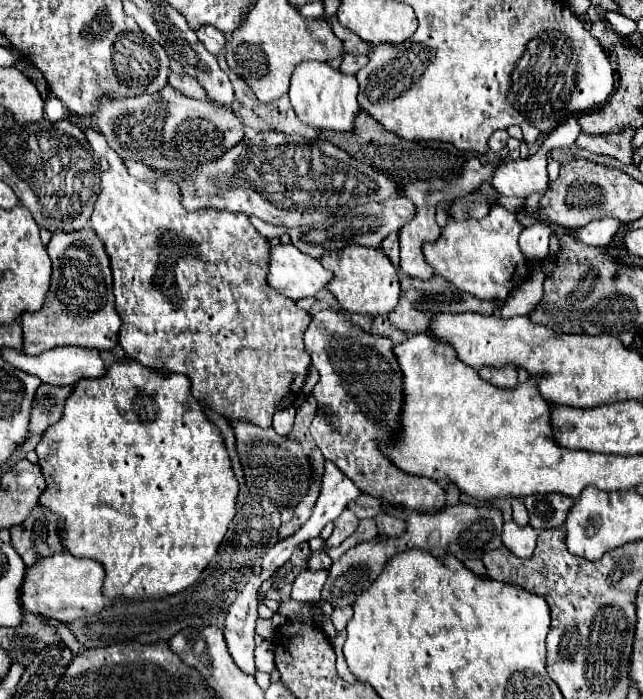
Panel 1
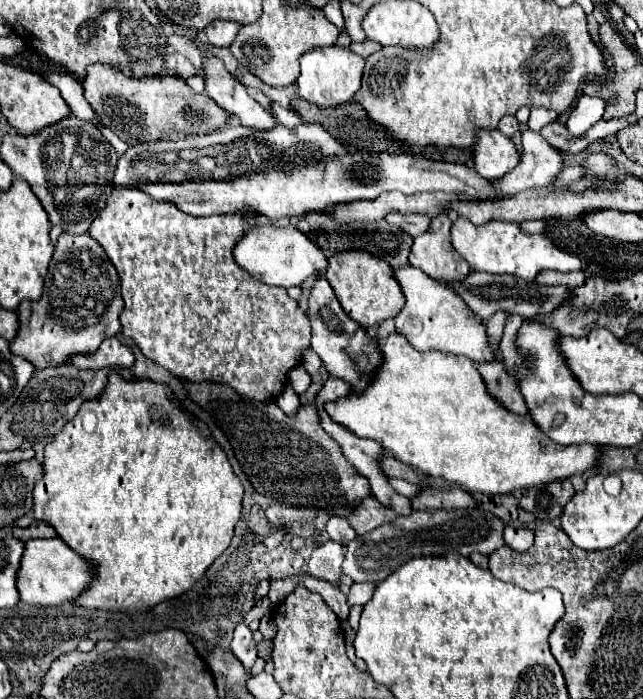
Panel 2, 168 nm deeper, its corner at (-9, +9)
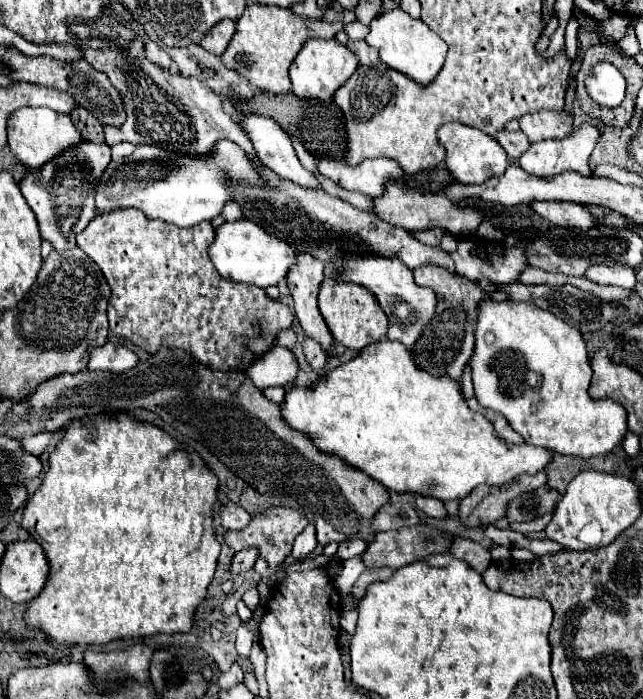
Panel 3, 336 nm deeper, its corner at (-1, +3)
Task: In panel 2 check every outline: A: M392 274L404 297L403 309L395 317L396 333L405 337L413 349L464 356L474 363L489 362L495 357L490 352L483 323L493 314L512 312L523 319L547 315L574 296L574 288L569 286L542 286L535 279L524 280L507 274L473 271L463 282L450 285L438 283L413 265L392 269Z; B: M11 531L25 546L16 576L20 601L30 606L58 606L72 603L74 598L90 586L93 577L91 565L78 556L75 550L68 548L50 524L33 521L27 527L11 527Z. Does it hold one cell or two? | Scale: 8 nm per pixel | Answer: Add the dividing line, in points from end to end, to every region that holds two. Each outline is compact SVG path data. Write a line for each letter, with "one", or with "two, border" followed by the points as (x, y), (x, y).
A: two, border (449, 286), (466, 304), (483, 321)
B: two, border (56, 536), (27, 539), (24, 542)

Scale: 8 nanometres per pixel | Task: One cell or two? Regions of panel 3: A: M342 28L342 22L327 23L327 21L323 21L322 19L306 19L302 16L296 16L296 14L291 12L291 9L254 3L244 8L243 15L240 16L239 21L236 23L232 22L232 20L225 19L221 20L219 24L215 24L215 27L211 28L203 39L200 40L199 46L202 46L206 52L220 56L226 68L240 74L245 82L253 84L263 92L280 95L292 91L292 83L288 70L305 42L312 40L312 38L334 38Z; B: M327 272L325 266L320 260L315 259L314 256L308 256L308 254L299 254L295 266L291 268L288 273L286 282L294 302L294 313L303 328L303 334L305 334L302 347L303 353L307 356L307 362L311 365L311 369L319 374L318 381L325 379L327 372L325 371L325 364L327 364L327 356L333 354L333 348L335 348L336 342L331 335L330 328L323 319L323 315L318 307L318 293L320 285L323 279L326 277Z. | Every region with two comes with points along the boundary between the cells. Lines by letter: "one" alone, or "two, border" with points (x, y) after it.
A: two, border (236, 23), (232, 36), (220, 56)
B: two, border (305, 337), (312, 339), (327, 355)

